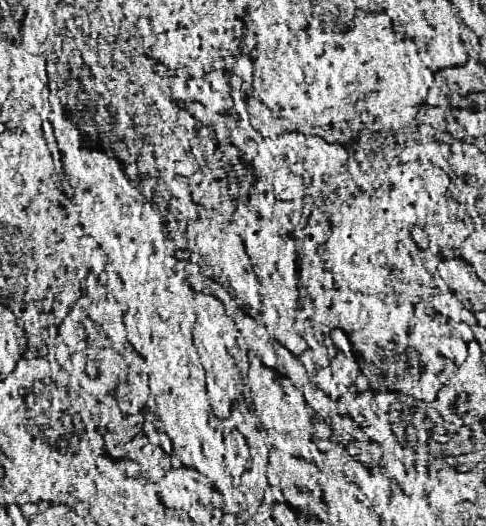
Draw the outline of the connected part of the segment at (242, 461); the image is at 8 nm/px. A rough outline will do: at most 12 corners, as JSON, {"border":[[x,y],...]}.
{"border":[[236,429],[224,433],[226,471],[234,479],[252,467]]}

